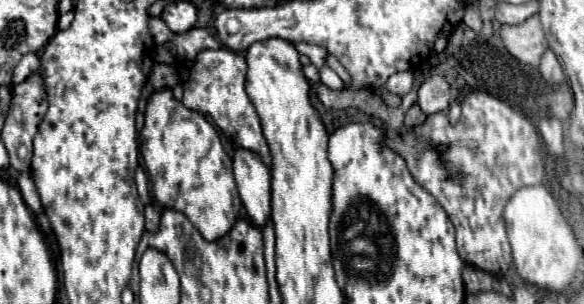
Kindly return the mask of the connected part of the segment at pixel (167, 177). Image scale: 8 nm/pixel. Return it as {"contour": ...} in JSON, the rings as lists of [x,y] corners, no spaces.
{"contour":[[[165,89],[165,91],[153,93],[147,103],[145,127],[139,133],[139,143],[141,143],[141,155],[147,167],[149,181],[153,185],[155,199],[167,209],[181,211],[207,241],[217,241],[219,237],[227,235],[241,213],[241,199],[237,193],[235,179],[231,179],[231,169],[233,169],[231,159],[223,151],[223,145],[215,127],[201,113],[185,109],[181,101],[173,99],[171,89]]]}

